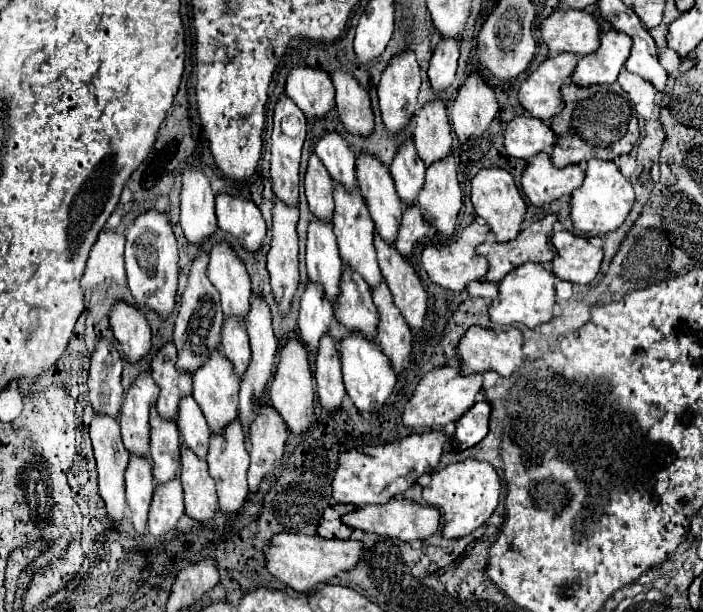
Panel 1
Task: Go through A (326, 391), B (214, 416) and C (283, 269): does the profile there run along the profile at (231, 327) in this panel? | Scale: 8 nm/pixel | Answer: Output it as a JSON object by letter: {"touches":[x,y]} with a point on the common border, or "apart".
{"A":"apart","B":{"touches":[230,362]},"C":"apart"}

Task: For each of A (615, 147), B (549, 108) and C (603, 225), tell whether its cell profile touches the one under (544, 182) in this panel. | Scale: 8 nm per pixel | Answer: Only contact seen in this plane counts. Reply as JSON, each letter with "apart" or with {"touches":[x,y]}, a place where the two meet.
{"A":{"touches":[562,166]},"B":"apart","C":{"touches":[582,181]}}

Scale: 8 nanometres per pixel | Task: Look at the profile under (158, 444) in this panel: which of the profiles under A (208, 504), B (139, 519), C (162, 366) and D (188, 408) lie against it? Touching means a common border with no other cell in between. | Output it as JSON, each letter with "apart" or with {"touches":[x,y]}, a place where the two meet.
{"A":{"touches":[179,459]},"B":{"touches":[151,469]},"C":{"touches":[161,415]},"D":{"touches":[178,430]}}

